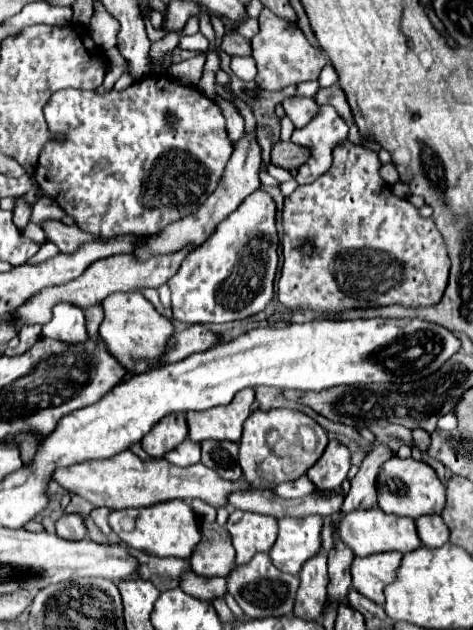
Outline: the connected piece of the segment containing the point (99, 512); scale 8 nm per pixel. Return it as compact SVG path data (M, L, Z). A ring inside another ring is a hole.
M95 509L95 511L93 511L93 519L95 519L97 527L99 527L105 535L111 533L111 527L109 527L109 523L107 523L107 515L109 515L109 511L105 511L105 509Z

